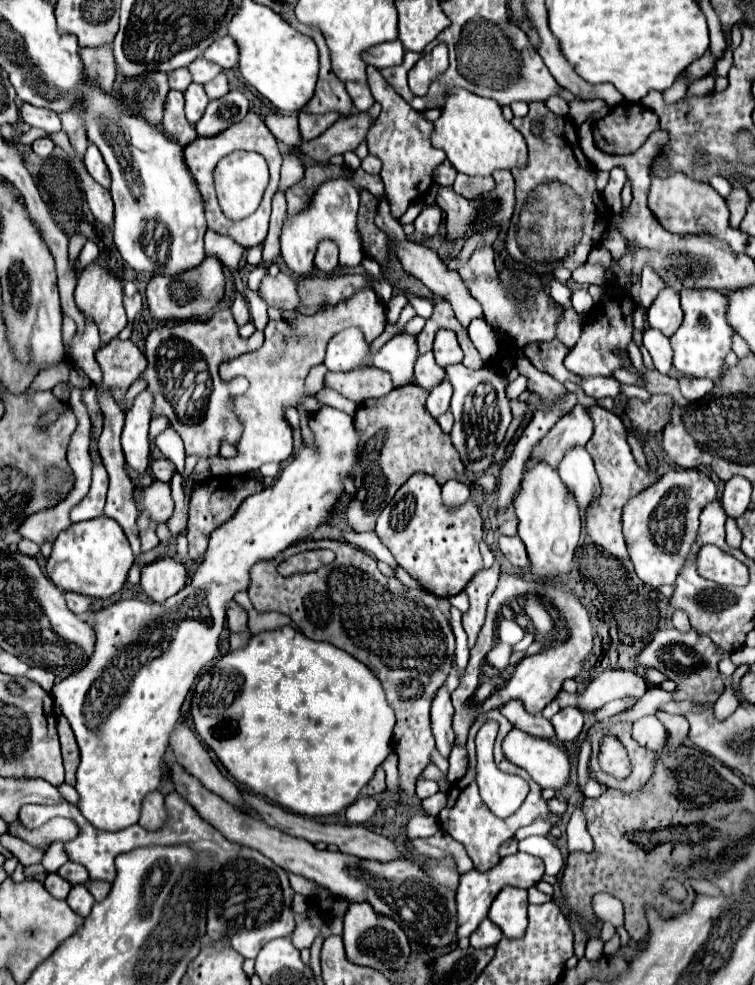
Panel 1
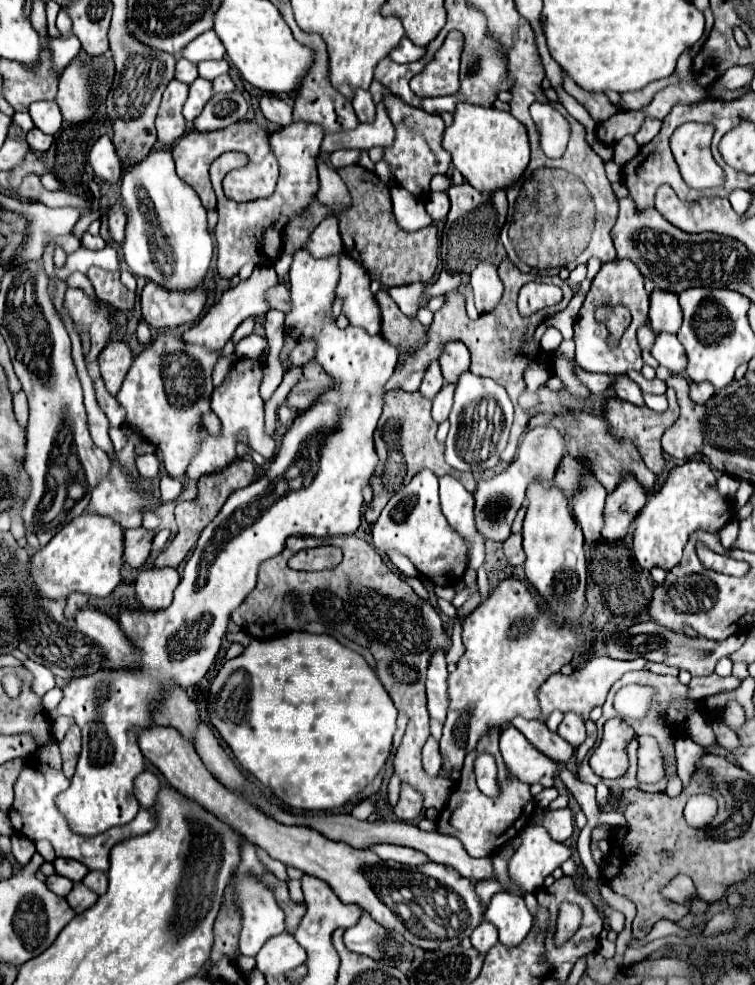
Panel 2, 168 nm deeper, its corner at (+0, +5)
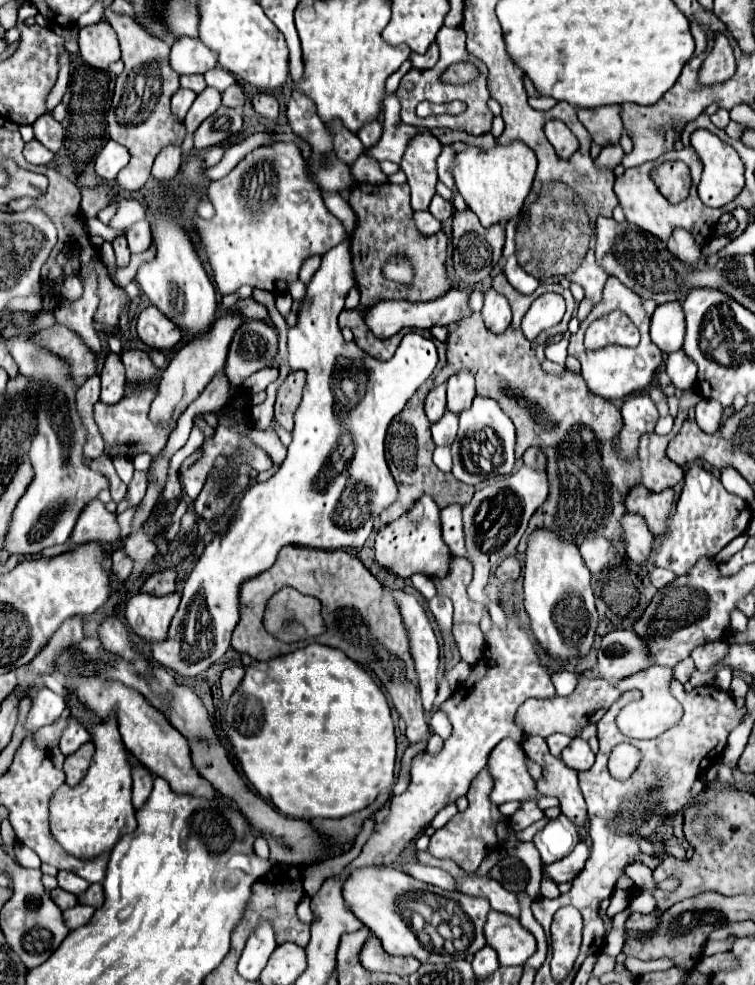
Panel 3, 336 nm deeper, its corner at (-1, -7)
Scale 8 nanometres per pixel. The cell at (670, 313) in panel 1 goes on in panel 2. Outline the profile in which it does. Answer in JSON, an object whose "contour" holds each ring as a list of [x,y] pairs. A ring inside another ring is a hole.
{"contour":[[[655,289],[651,293],[651,307],[649,307],[649,325],[653,333],[677,333],[681,321],[683,311],[679,307],[677,295]]]}

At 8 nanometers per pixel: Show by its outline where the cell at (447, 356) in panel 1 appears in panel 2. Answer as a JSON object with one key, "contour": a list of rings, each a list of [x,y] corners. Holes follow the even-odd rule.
{"contour":[[[451,341],[445,345],[439,363],[443,369],[445,383],[457,385],[459,375],[469,371],[469,349],[461,341]]]}

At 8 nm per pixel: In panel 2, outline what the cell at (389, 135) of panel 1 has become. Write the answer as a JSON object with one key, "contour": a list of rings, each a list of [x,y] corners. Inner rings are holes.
{"contour":[[[387,95],[383,99],[383,103],[387,105],[389,117],[397,129],[395,143],[393,143],[393,147],[385,149],[383,159],[393,167],[399,187],[407,189],[413,195],[427,195],[431,177],[437,173],[447,173],[447,169],[451,165],[451,155],[441,147],[441,135],[445,131],[443,119],[439,115],[431,115],[427,111],[409,107],[395,95]]]}

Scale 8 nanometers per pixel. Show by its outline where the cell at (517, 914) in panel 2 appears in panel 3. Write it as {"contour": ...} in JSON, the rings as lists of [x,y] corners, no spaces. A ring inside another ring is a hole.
{"contour":[[[490,911],[484,927],[488,945],[498,953],[500,965],[524,965],[526,959],[536,951],[534,935],[520,925],[512,915]]]}

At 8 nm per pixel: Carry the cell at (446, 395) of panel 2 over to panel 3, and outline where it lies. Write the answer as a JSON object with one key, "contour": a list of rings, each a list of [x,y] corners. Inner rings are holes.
{"contour":[[[446,411],[442,415],[442,419],[432,425],[434,443],[436,445],[452,445],[452,441],[456,439],[456,431],[458,431],[458,415],[452,411]]]}

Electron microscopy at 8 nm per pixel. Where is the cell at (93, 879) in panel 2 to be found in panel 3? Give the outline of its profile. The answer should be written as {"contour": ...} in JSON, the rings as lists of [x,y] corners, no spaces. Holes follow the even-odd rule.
{"contour":[[[92,883],[82,895],[78,895],[78,901],[84,905],[92,905],[92,907],[102,907],[104,903],[104,889],[100,883]]]}

